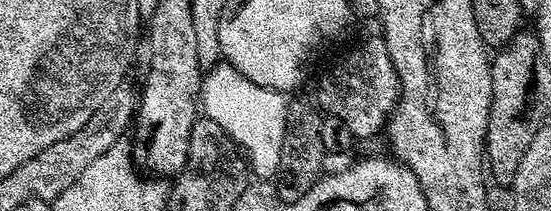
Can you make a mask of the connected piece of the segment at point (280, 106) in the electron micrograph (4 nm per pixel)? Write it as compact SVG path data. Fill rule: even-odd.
M226 64L212 66L203 75L202 113L225 128L240 151L245 152L250 173L259 180L271 180L279 173L289 105L288 99L283 98L286 97L280 91L253 84L253 80L241 76L237 68Z

